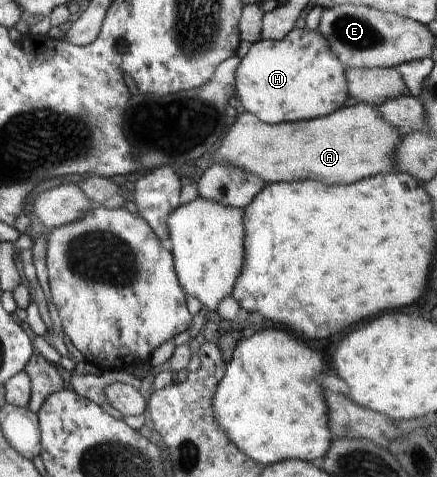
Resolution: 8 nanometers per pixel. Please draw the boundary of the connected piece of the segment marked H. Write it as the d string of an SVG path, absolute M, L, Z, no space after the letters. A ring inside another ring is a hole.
M293 28L283 39L261 39L250 45L235 70L241 111L256 115L266 124L328 116L342 108L350 96L346 67L332 54L327 39L317 29Z

